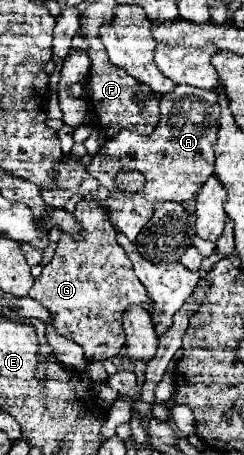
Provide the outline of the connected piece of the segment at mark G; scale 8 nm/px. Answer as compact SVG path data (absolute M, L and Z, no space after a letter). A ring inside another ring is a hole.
M79 201L75 217L83 227L81 239L75 241L67 235L59 239L51 263L35 279L29 297L53 313L53 325L59 335L81 345L87 359L103 361L119 355L125 345L123 315L127 307L141 305L149 313L153 309L149 309L149 293L145 293L129 257L115 239L115 229L107 213L97 203Z

